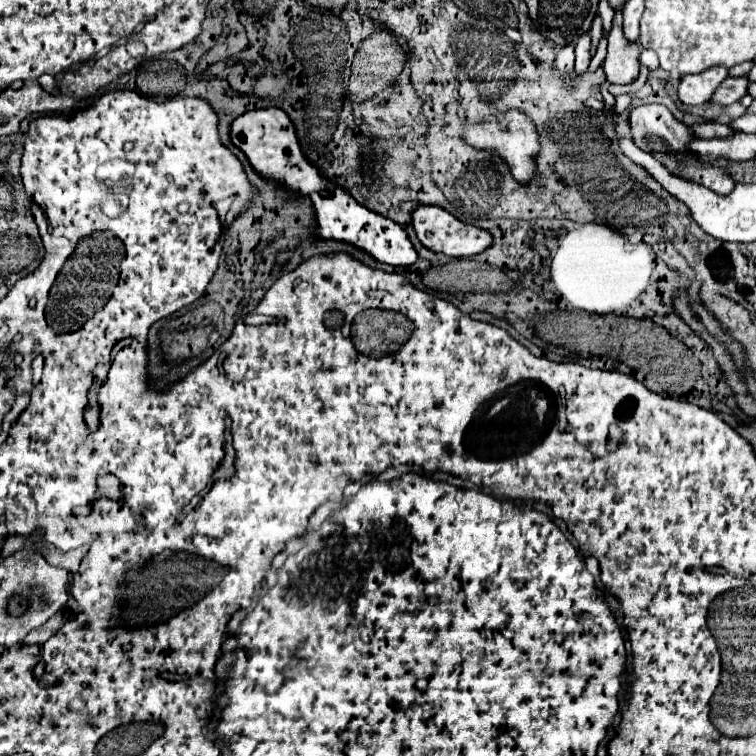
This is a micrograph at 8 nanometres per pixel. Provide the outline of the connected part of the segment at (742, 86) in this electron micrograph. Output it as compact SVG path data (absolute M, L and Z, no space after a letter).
M745 76L727 78L727 80L723 80L723 84L719 84L719 88L715 90L715 94L711 96L709 102L719 104L719 106L729 106L747 94L747 84L749 84L749 80Z

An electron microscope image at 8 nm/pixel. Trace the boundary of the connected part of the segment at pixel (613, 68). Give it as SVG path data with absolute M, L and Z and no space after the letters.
M621 12L615 14L603 70L609 84L631 84L639 76L639 44L627 44L623 40Z

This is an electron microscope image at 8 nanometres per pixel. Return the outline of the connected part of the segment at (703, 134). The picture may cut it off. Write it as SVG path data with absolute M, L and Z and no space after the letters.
M703 122L703 124L695 124L691 126L691 132L695 138L717 138L717 136L727 136L733 130L725 124L715 124L715 122Z

